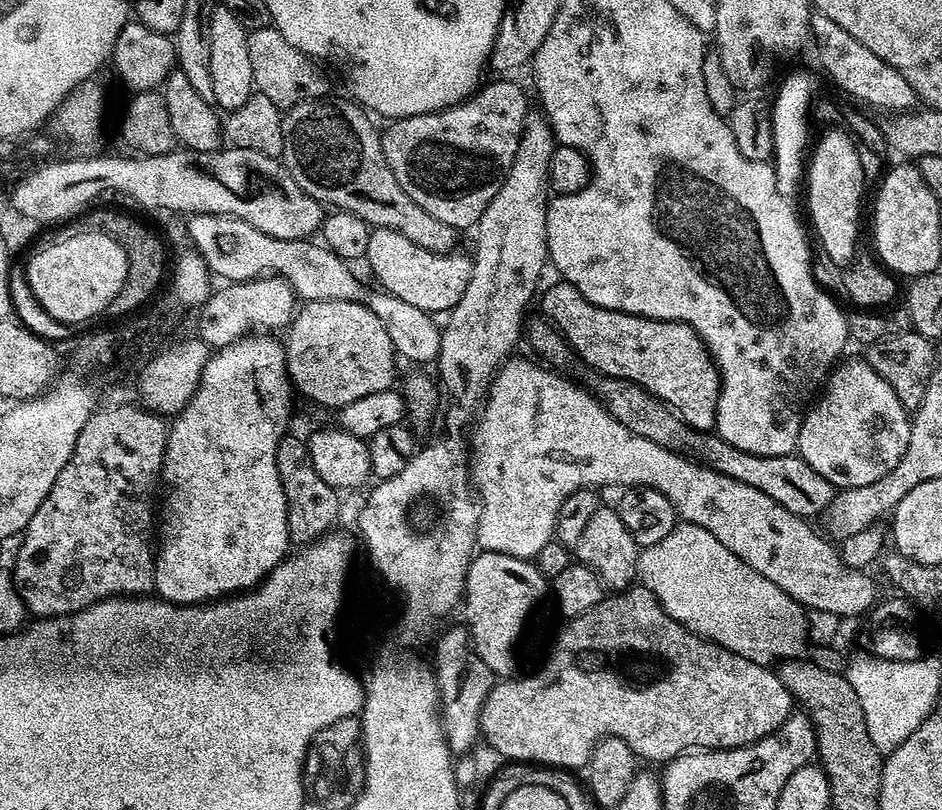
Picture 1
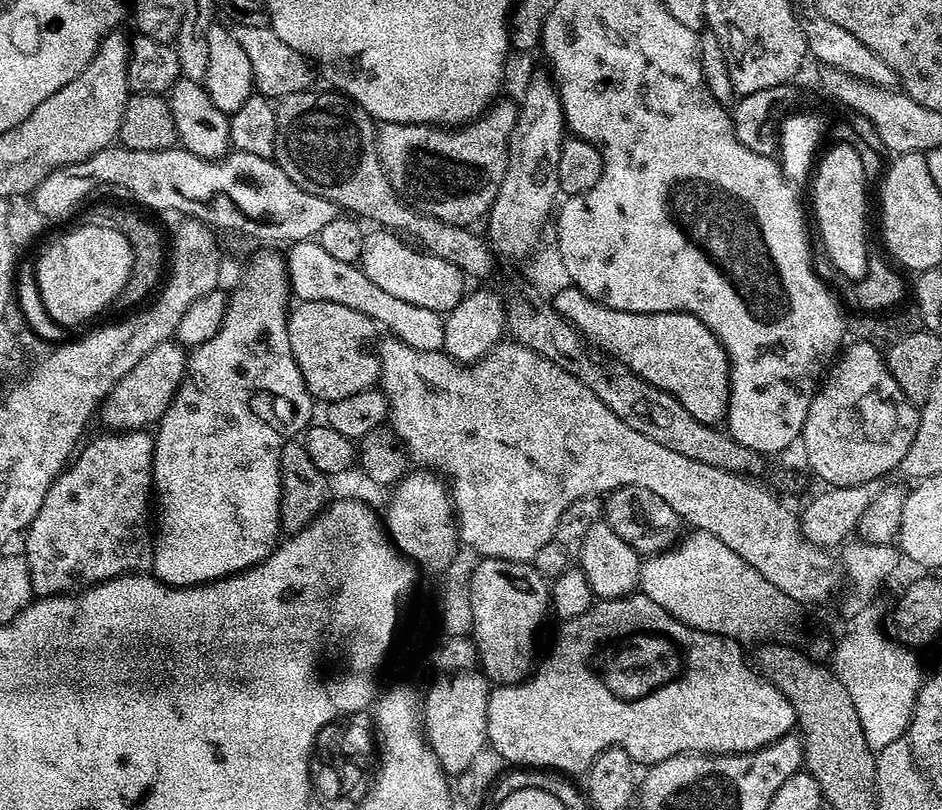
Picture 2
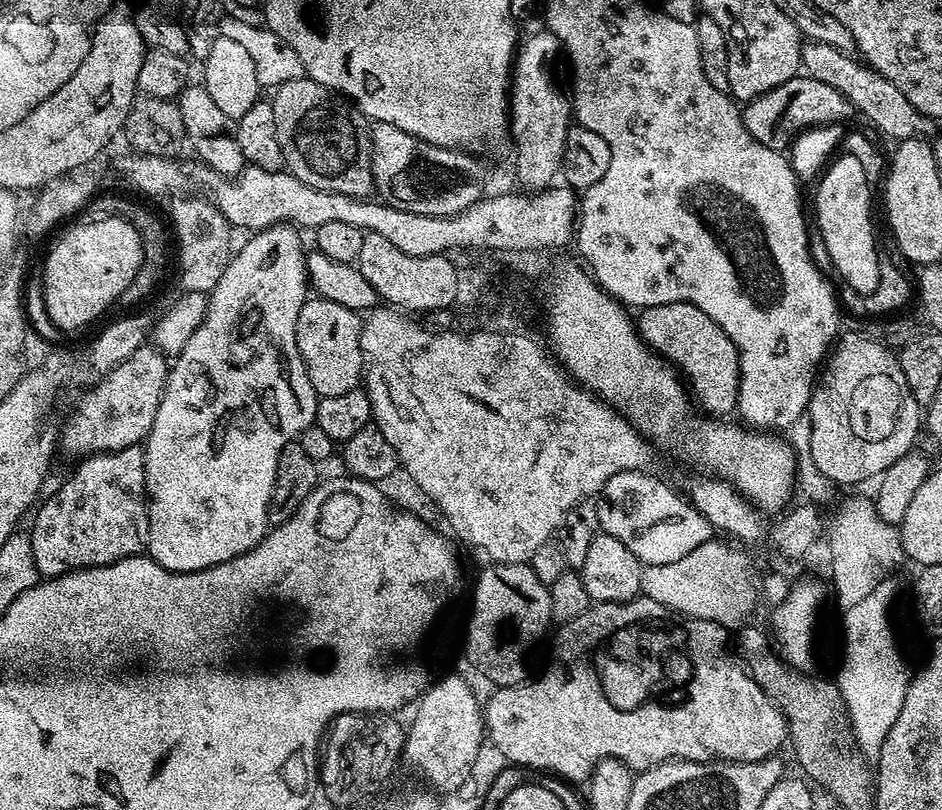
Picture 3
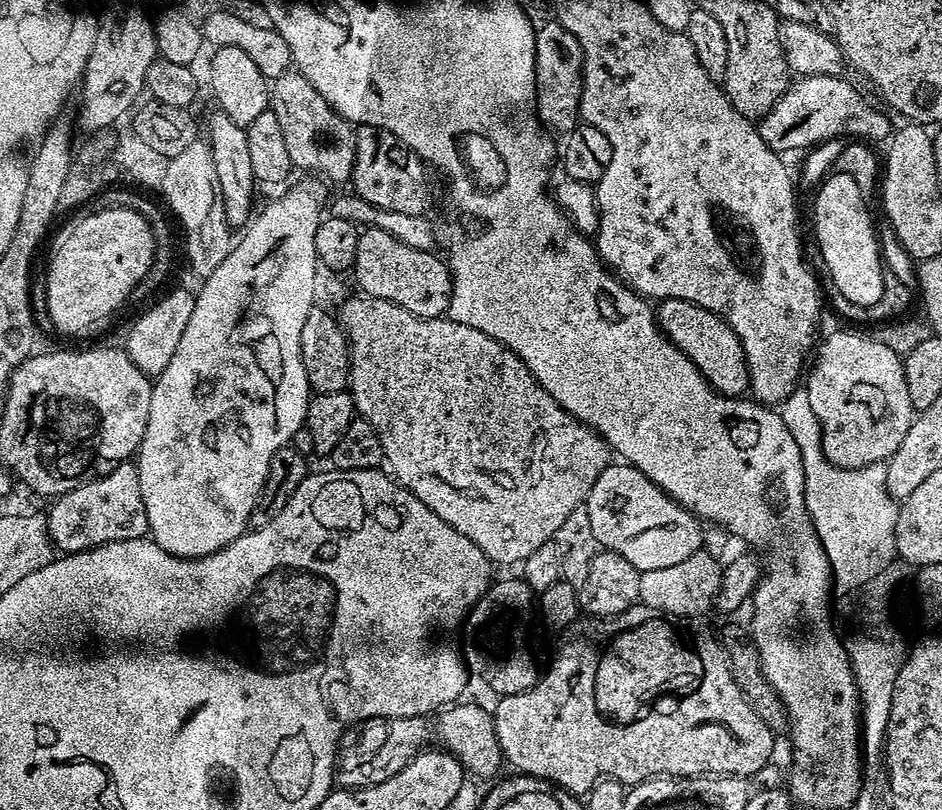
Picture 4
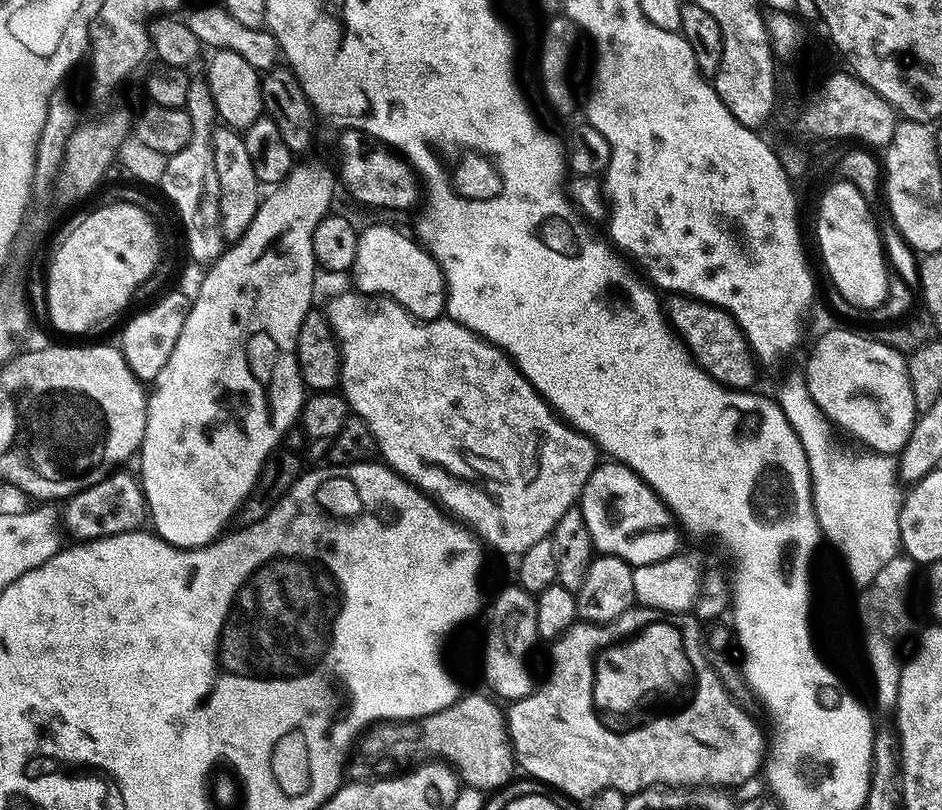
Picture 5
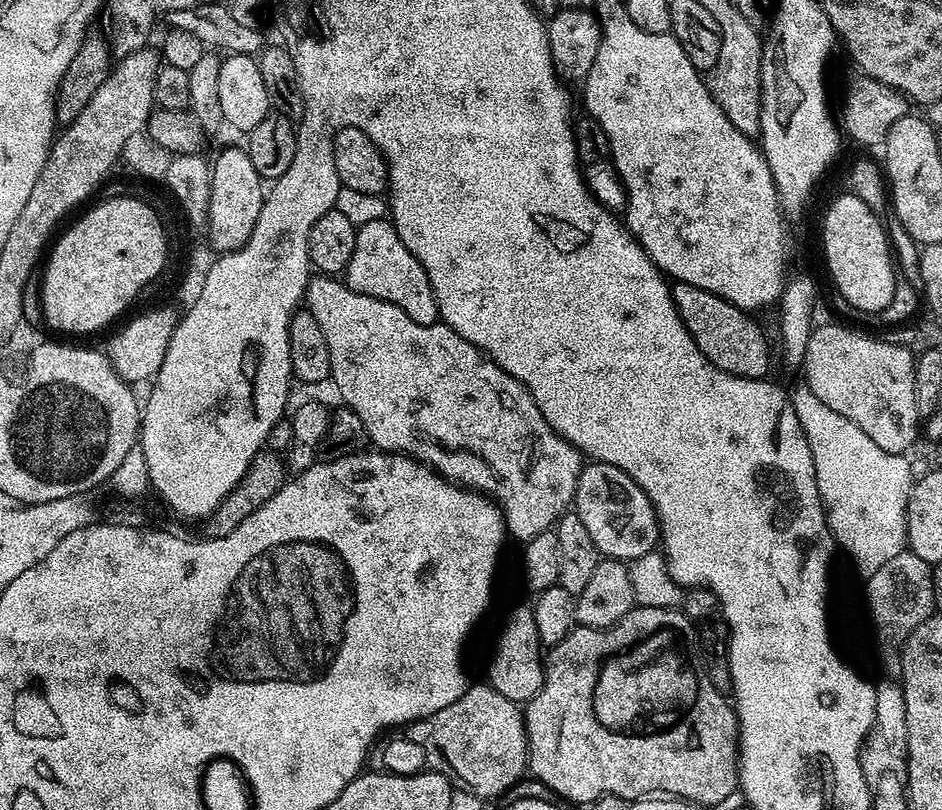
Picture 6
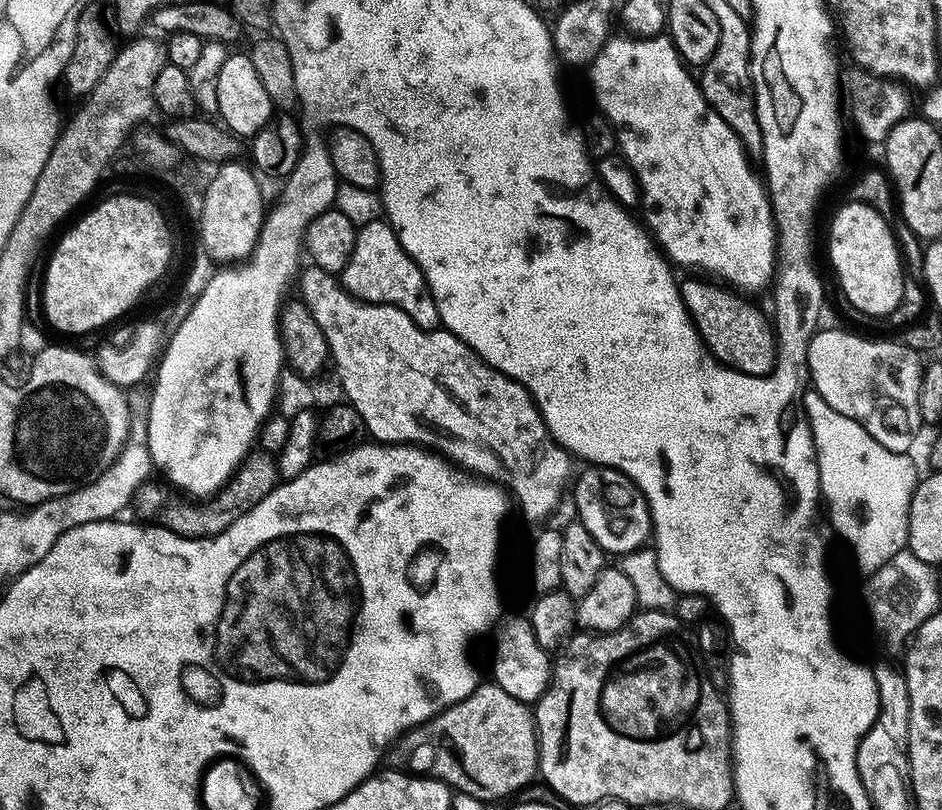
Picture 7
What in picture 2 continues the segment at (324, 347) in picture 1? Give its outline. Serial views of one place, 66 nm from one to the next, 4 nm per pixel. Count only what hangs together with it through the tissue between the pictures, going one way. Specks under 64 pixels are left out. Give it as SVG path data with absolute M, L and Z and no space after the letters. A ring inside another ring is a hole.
M301 300L289 311L290 350L294 350L294 362L298 362L313 398L323 402L350 398L350 394L358 394L379 381L380 357L368 349L368 343L377 339L376 332L377 325L366 314L358 314L350 306L338 306L338 302Z

